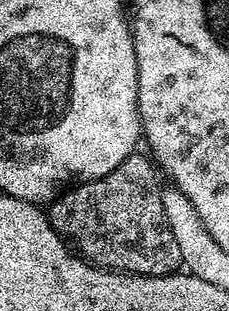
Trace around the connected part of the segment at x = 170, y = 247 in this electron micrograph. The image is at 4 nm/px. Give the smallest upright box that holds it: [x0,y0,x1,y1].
[48,153,184,276]

